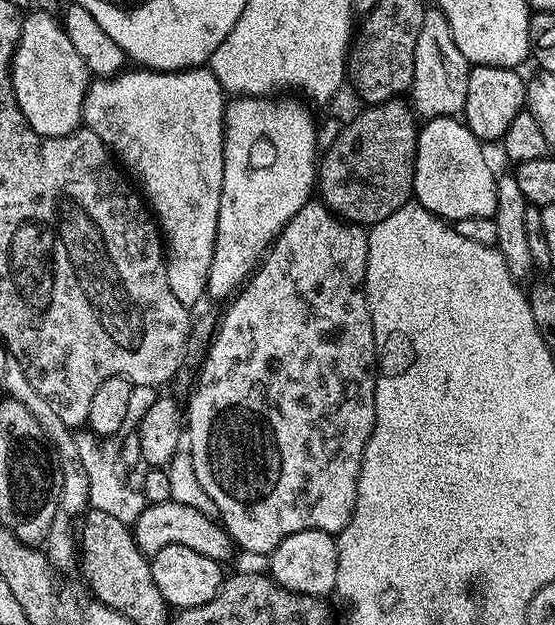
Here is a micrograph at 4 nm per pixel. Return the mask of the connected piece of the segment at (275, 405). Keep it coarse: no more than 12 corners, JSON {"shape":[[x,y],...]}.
{"shape":[[303,204],[185,407],[231,539],[337,536],[374,427],[369,243]]}

